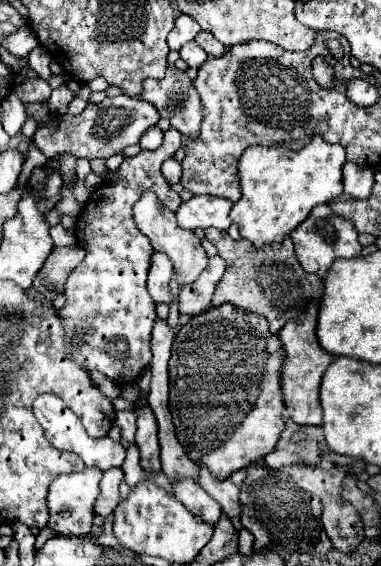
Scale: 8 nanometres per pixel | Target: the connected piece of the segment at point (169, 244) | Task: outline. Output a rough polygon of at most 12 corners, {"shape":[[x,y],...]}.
{"shape":[[154,192],[134,204],[138,230],[170,258],[180,288],[206,268],[192,230]]}

